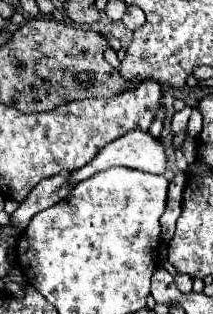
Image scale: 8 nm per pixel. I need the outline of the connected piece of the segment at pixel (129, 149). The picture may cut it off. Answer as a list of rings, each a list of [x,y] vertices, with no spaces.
[[[132,130],[104,146],[92,162],[76,170],[72,174],[72,182],[78,184],[94,176],[96,172],[112,166],[126,166],[152,174],[164,174],[168,168],[166,146],[158,138],[152,138],[148,132]]]

